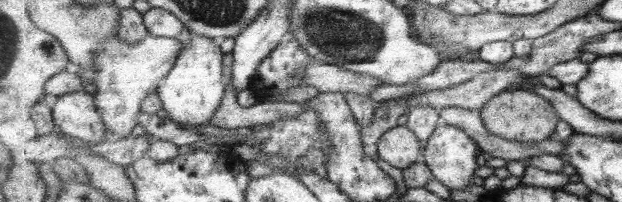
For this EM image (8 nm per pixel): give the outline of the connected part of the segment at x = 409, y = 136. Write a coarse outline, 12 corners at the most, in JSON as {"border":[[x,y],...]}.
{"border":[[407,125],[385,132],[379,158],[402,170],[420,162],[419,136]]}

